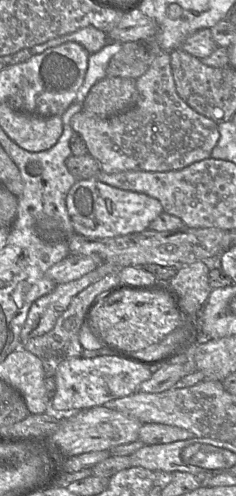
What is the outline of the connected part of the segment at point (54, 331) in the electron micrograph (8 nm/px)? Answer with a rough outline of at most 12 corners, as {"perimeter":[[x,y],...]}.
{"perimeter":[[114,271],[78,293],[54,327],[23,349],[45,378],[80,357],[79,333],[97,299],[120,282]]}

